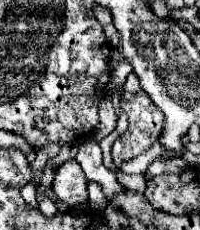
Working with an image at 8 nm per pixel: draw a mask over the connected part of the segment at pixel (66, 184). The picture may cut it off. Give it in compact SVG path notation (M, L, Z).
M70 159L58 167L56 177L52 181L52 191L60 203L64 203L66 207L72 207L72 205L88 203L86 185L88 185L88 179L82 167L78 165L76 159Z

